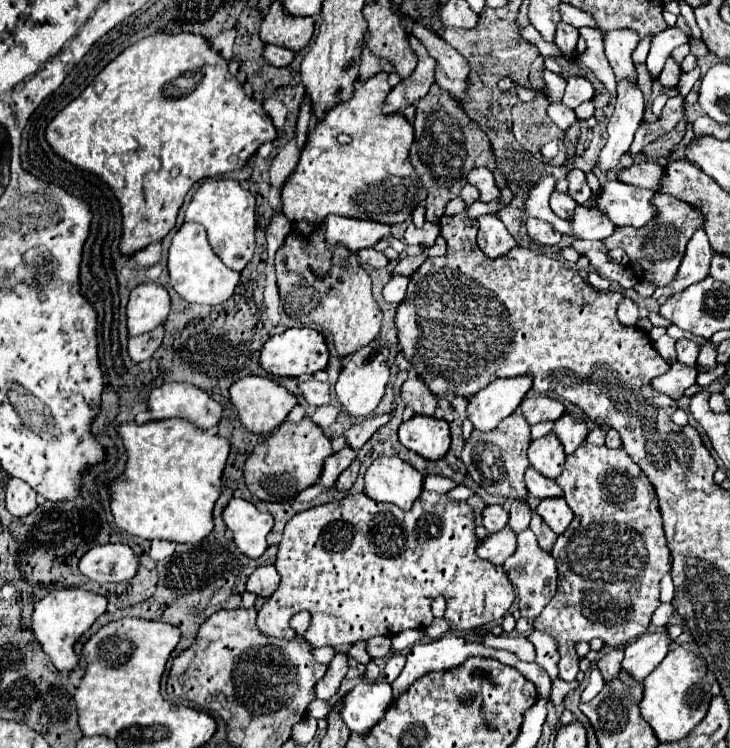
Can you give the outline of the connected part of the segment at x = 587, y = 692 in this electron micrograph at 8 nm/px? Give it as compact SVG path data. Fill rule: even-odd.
M594 667L592 673L590 673L590 679L588 679L588 685L586 685L586 689L582 691L582 701L584 701L584 703L592 701L592 699L602 691L602 687L604 687L604 683L602 683L602 675L600 675L598 667Z

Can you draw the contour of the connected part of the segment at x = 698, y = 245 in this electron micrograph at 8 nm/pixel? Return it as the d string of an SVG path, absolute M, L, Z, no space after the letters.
M696 231L686 247L686 255L682 259L682 267L676 273L676 279L668 287L658 287L652 294L652 298L659 299L661 296L670 297L674 293L684 291L692 283L700 283L710 273L710 259L714 251L708 243L708 237L704 231Z

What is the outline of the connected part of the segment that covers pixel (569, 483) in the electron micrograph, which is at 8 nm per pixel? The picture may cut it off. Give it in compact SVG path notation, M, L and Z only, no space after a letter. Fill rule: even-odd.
M582 443L572 455L566 457L564 473L556 479L556 483L562 485L564 499L574 511L574 519L568 529L558 535L552 547L552 557L558 565L558 589L554 599L550 599L542 615L534 621L534 629L556 639L560 653L558 677L564 681L576 681L580 671L576 643L600 637L610 647L624 647L626 643L648 633L652 613L660 605L660 579L666 571L670 571L670 551L662 531L662 513L656 491L622 447L608 449Z

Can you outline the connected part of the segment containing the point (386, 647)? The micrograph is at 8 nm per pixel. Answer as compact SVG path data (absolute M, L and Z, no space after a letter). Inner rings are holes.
M372 637L372 639L368 639L366 641L366 651L368 651L368 655L372 657L372 659L376 659L376 657L386 657L388 653L390 653L390 647L392 645L392 641L388 639L388 637Z

